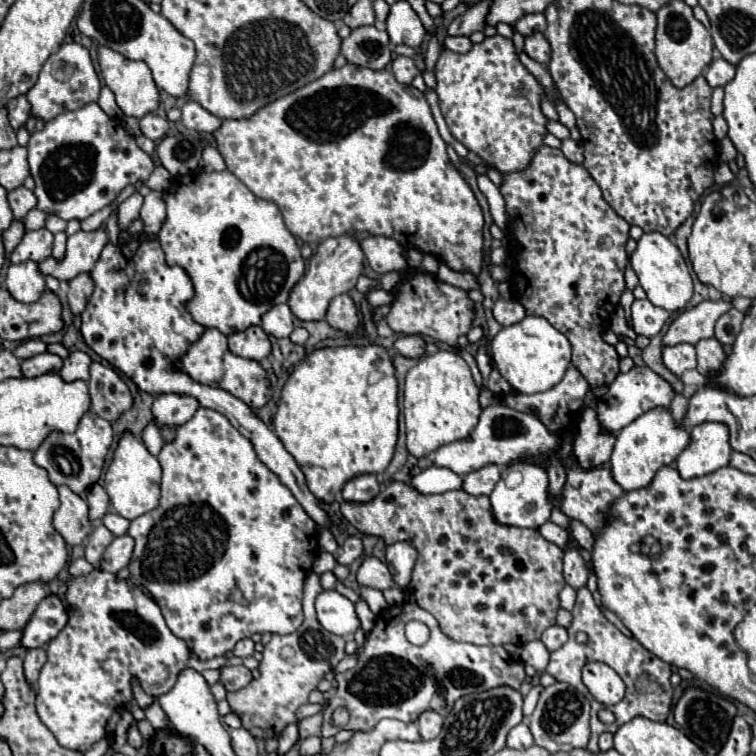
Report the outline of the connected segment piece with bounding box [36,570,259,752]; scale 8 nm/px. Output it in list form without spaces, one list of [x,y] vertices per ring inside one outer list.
[[[94,570],[88,576],[70,578],[66,584],[68,584],[68,594],[64,602],[70,620],[66,628],[46,646],[48,660],[40,672],[38,686],[36,686],[38,692],[36,710],[40,720],[56,736],[58,744],[68,750],[86,752],[94,742],[104,738],[104,728],[112,712],[124,708],[132,700],[132,684],[130,684],[132,676],[140,678],[146,694],[160,696],[174,686],[178,674],[188,666],[198,672],[202,672],[204,668],[221,668],[235,664],[242,664],[251,671],[259,666],[259,661],[253,656],[247,658],[220,656],[210,662],[202,662],[194,658],[186,642],[170,632],[158,604],[154,604],[154,600],[148,594],[144,594],[130,578],[120,580],[116,578],[116,574]]]

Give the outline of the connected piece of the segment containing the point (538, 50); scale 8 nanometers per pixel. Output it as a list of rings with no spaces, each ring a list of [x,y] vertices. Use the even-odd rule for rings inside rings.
[[[536,32],[536,34],[526,36],[524,52],[526,52],[530,58],[534,58],[536,62],[540,62],[540,64],[548,64],[548,62],[550,62],[550,44],[548,44],[548,40],[544,38],[542,32]]]

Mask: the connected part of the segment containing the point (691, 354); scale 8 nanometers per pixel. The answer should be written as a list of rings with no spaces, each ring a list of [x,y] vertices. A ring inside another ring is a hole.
[[[692,344],[664,346],[664,364],[670,372],[680,376],[684,370],[696,368],[696,350]]]

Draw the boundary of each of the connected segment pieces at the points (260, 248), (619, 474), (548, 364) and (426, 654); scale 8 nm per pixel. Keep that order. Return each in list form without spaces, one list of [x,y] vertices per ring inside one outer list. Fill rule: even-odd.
[[[196,170],[188,176],[174,178],[170,188],[164,192],[164,202],[168,218],[158,234],[158,240],[166,254],[166,264],[184,268],[194,284],[194,298],[184,306],[198,324],[218,328],[230,336],[234,332],[244,332],[248,326],[260,326],[262,314],[280,302],[288,302],[294,284],[304,274],[304,260],[296,238],[286,230],[282,214],[274,202],[256,198],[230,170]]]
[[[652,408],[642,414],[638,420],[630,422],[626,428],[618,432],[618,440],[614,444],[614,452],[610,458],[610,468],[614,480],[624,490],[638,490],[652,482],[654,474],[662,466],[670,466],[676,462],[678,454],[690,444],[690,432],[684,430],[682,422],[676,420],[666,408]]]
[[[526,316],[522,322],[502,328],[490,346],[496,368],[510,382],[510,386],[522,394],[546,392],[556,386],[572,358],[572,346],[568,338],[542,316]]]
[[[404,602],[400,606],[388,608],[386,612],[382,612],[376,618],[376,624],[366,638],[364,652],[360,654],[358,664],[352,670],[336,674],[338,688],[336,688],[334,698],[328,702],[328,706],[324,710],[322,736],[334,736],[334,734],[338,734],[338,730],[342,730],[340,726],[334,726],[332,720],[330,720],[330,714],[340,706],[346,708],[348,714],[350,714],[346,728],[350,728],[350,730],[370,730],[382,718],[396,718],[396,720],[402,720],[402,722],[414,722],[418,718],[418,714],[424,712],[424,710],[436,710],[442,716],[446,716],[460,696],[484,692],[484,690],[490,690],[490,688],[496,688],[496,686],[502,686],[502,684],[518,690],[520,684],[524,682],[524,678],[526,678],[524,664],[520,660],[512,658],[502,646],[476,646],[476,644],[468,644],[468,642],[454,642],[452,638],[448,638],[440,630],[436,618],[430,612],[420,608],[416,602]],[[410,620],[420,620],[430,628],[430,640],[424,646],[414,646],[406,640],[404,626]]]

